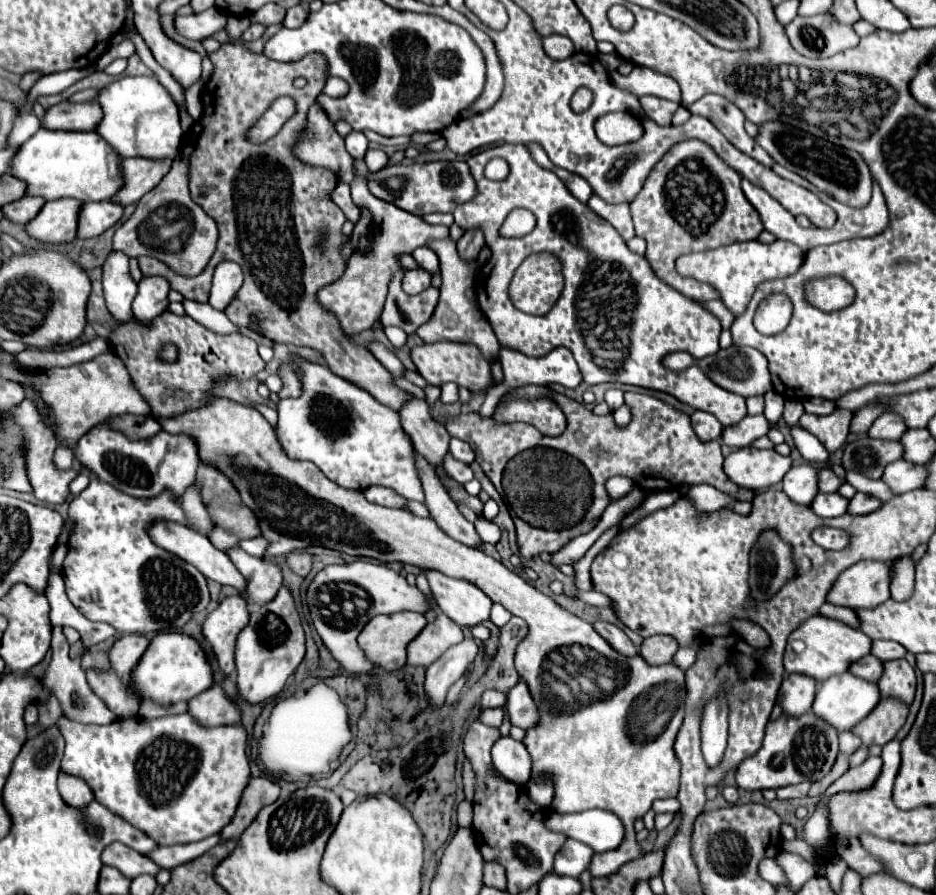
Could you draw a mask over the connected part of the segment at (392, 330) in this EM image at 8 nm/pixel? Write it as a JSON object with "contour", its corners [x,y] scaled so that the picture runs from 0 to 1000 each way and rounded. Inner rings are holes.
{"contour":[[[411,365],[411,374],[416,377],[416,381],[422,385],[422,388],[431,388],[433,381],[435,381],[435,372],[426,365]]]}

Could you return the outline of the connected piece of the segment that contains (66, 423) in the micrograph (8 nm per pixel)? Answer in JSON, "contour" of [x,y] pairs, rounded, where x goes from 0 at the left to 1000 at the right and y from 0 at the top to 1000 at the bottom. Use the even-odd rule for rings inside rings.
{"contour":[[[110,394],[97,403],[78,408],[78,410],[59,410],[42,415],[35,423],[37,432],[46,441],[46,448],[54,455],[63,482],[67,482],[67,491],[80,497],[84,488],[89,488],[97,477],[119,464],[155,464],[163,466],[163,459],[155,444],[144,435],[140,419],[131,403],[121,394]]]}

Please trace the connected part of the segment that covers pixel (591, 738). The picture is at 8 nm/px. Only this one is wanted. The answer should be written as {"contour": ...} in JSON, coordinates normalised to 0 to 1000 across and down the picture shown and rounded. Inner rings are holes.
{"contour":[[[225,444],[221,450],[217,450],[215,455],[210,455],[208,459],[202,457],[193,464],[187,464],[187,466],[168,466],[168,470],[172,473],[172,477],[183,484],[183,486],[202,486],[210,493],[210,502],[213,502],[213,513],[215,517],[221,517],[223,522],[230,522],[232,526],[236,526],[249,542],[251,546],[255,549],[257,553],[257,560],[272,573],[275,582],[277,582],[277,591],[279,591],[279,600],[285,602],[285,616],[283,616],[283,625],[290,625],[290,622],[298,622],[298,620],[307,620],[311,616],[324,616],[332,609],[343,609],[343,611],[349,611],[349,613],[358,613],[358,616],[364,616],[364,618],[371,618],[371,620],[386,620],[386,622],[399,622],[407,629],[420,629],[420,627],[426,627],[426,629],[435,629],[435,631],[443,631],[443,634],[460,634],[460,636],[467,636],[467,638],[478,638],[478,642],[482,645],[488,645],[488,647],[499,647],[507,654],[512,654],[512,658],[516,658],[525,672],[529,674],[535,674],[546,687],[552,687],[552,689],[559,689],[565,698],[565,707],[563,712],[559,714],[559,718],[552,721],[552,727],[550,727],[550,747],[552,752],[557,754],[557,759],[563,763],[565,772],[567,772],[567,779],[574,788],[574,794],[576,794],[576,808],[567,815],[561,817],[561,835],[569,848],[569,857],[567,857],[567,870],[582,870],[582,873],[589,873],[591,875],[591,882],[593,882],[593,891],[591,891],[591,897],[589,897],[589,904],[591,906],[625,906],[625,904],[646,904],[646,906],[653,906],[657,908],[666,924],[668,924],[668,935],[666,935],[666,942],[659,946],[659,949],[653,949],[653,951],[646,951],[646,953],[636,953],[631,958],[631,964],[629,964],[629,975],[634,980],[646,980],[646,978],[653,978],[657,975],[657,971],[661,971],[666,964],[674,962],[674,960],[681,960],[687,955],[687,949],[683,944],[683,940],[678,937],[678,917],[685,915],[693,904],[696,904],[696,897],[700,893],[713,893],[713,891],[721,891],[723,884],[725,884],[725,850],[719,841],[719,828],[721,828],[721,821],[728,812],[728,806],[730,806],[730,781],[732,781],[732,754],[730,754],[730,747],[721,745],[719,741],[713,741],[713,743],[706,743],[706,745],[696,745],[687,739],[687,734],[668,734],[668,732],[661,732],[659,727],[655,727],[646,714],[642,714],[642,709],[634,703],[634,698],[629,698],[627,694],[619,692],[616,687],[604,683],[601,678],[597,678],[589,667],[580,665],[578,660],[574,660],[569,654],[565,654],[559,645],[554,645],[552,640],[548,640],[546,636],[542,636],[535,627],[529,627],[527,622],[518,620],[514,613],[507,613],[507,611],[501,611],[501,609],[495,609],[486,602],[482,602],[475,593],[471,593],[467,589],[467,584],[456,578],[446,578],[437,571],[431,571],[431,569],[416,569],[416,566],[409,566],[409,564],[401,564],[401,562],[394,562],[386,549],[375,549],[375,546],[366,546],[358,540],[354,540],[334,517],[330,515],[313,515],[309,513],[302,502],[298,499],[296,491],[294,491],[294,482],[292,477],[285,473],[285,468],[270,455],[264,455],[264,453],[257,453],[257,450],[251,450],[249,446],[243,446],[243,444]],[[595,759],[599,763],[604,763],[604,768],[608,770],[608,774],[595,774]]]}

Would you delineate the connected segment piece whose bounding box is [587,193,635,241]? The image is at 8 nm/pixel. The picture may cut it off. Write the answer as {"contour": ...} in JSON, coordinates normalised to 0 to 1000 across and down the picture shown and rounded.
{"contour":[[[631,218],[629,227],[627,227],[640,242],[644,242],[646,247],[651,247],[668,269],[672,269],[678,263],[676,256],[676,247],[674,247],[674,238],[672,238],[672,229],[670,227],[649,227],[644,225],[640,218]]]}

